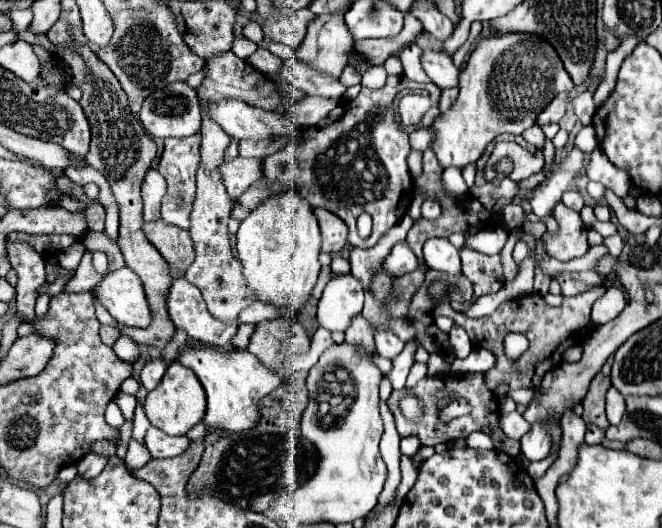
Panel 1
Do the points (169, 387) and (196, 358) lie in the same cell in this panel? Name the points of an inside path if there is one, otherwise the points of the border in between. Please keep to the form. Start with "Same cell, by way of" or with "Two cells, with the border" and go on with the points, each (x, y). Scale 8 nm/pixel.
Two cells, with the border (177, 359), (197, 375), (198, 380), (201, 381), (202, 388), (205, 390), (206, 415), (204, 422)

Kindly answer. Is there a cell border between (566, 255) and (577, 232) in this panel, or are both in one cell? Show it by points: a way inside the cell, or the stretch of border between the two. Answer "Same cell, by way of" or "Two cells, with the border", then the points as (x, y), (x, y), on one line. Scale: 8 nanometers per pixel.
Same cell, by way of (570, 244)

